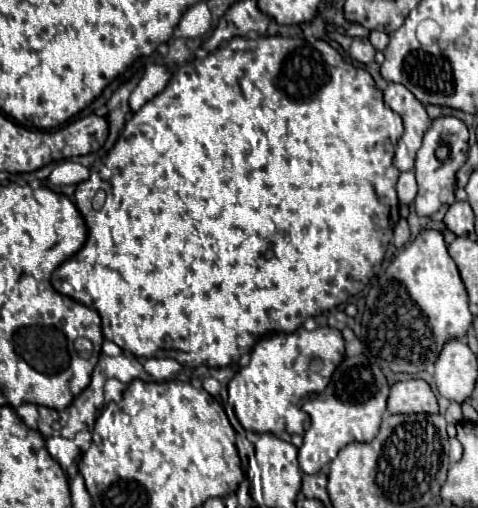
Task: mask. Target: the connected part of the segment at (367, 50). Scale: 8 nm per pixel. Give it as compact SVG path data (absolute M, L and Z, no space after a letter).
M354 38L352 40L352 46L350 46L350 56L362 64L368 64L374 60L374 46L370 44L368 38Z

